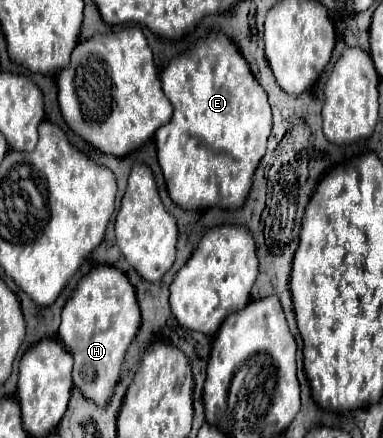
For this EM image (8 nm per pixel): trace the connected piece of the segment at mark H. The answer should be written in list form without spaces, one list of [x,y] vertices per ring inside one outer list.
[[[97,265],[93,267],[73,291],[71,299],[63,307],[61,325],[59,325],[59,341],[73,355],[73,383],[81,389],[81,393],[105,407],[119,379],[119,369],[125,359],[125,351],[133,341],[141,323],[139,305],[135,297],[135,289],[125,273],[121,273],[113,265]]]

